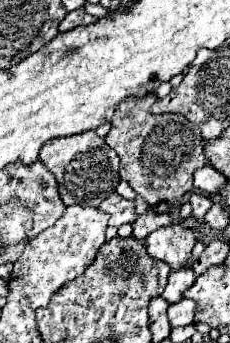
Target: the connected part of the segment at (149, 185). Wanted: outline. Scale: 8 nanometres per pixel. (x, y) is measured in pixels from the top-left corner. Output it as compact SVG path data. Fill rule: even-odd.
M150 91L144 97L130 97L120 109L116 109L110 131L104 141L120 157L120 177L130 183L130 187L148 203L168 203L182 205L184 195L192 191L192 175L196 169L204 167L208 161L202 153L202 135L194 123L188 119L164 119L162 115L152 115L150 107L158 101L158 95Z

